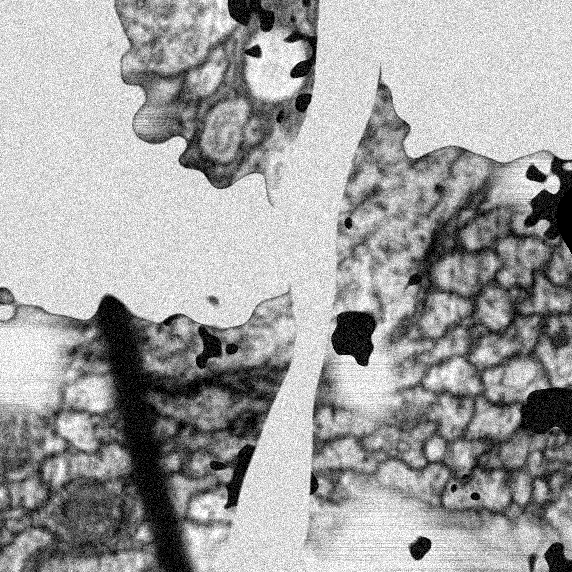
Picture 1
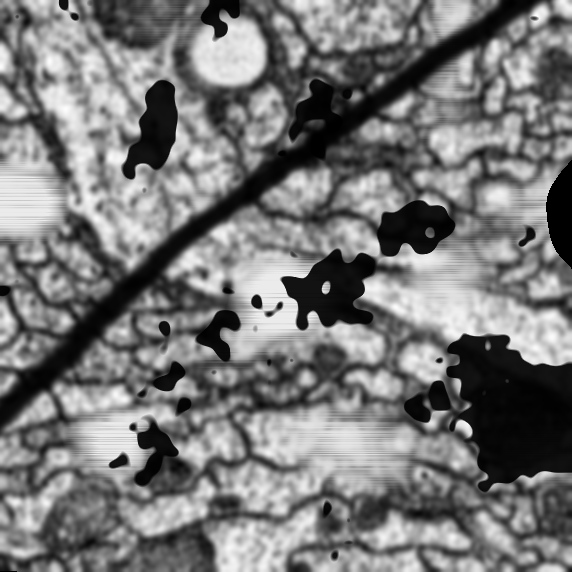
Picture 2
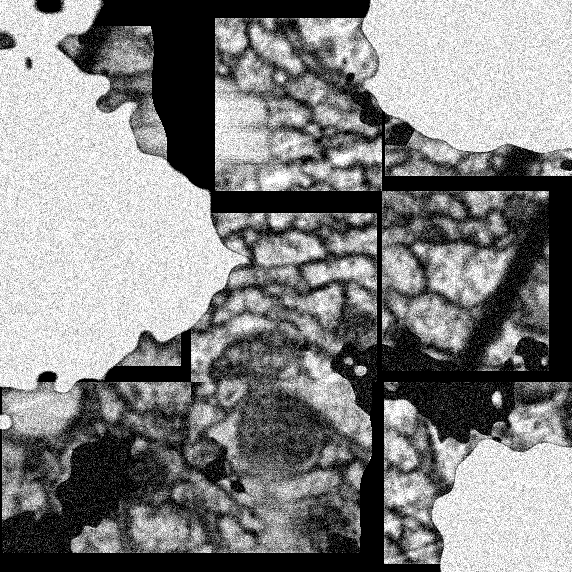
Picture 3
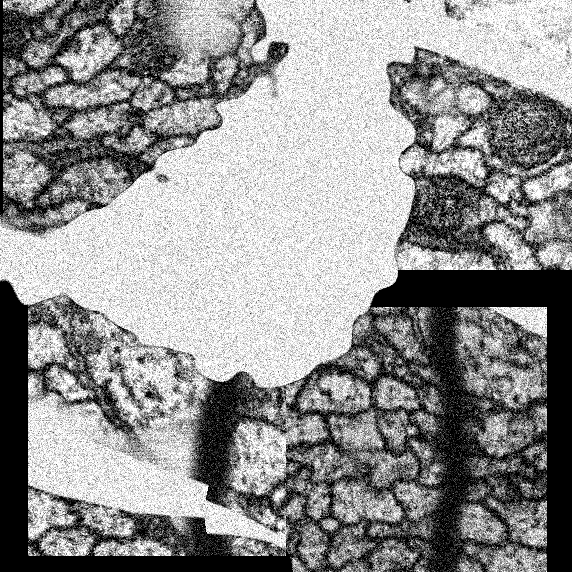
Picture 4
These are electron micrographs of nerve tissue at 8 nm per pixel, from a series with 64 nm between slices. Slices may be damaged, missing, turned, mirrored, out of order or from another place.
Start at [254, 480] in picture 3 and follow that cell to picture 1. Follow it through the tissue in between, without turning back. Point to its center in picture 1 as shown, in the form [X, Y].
[30, 494]

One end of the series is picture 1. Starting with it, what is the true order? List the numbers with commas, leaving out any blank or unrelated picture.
1, 4, 2, 3

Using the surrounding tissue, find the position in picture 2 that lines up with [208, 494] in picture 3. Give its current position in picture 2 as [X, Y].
[460, 489]

